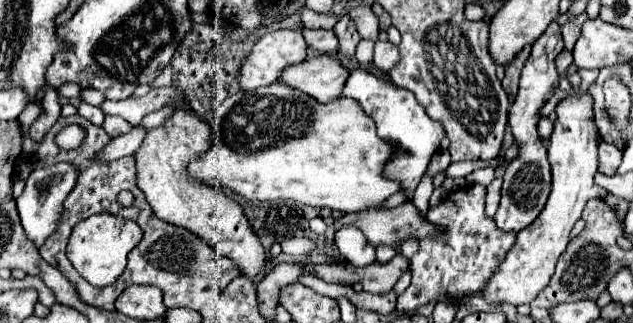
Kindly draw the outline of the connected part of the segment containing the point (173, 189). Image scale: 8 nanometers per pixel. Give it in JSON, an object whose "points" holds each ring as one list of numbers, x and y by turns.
{"points":[[177,109,165,125,147,133,143,145,135,153,137,185,159,219,195,233,201,241,211,245,215,253,231,259,241,275,251,277,253,281,259,273,271,273,275,265,269,261,263,245,259,245,259,235,255,235,243,207,227,197,219,185,217,189,211,189,211,185,199,185,199,181,191,181,191,175,187,173,191,159,207,153,211,138,210,126,203,123,193,111]]}

